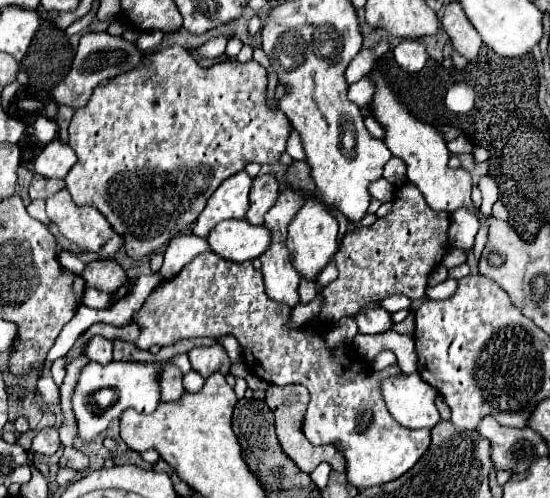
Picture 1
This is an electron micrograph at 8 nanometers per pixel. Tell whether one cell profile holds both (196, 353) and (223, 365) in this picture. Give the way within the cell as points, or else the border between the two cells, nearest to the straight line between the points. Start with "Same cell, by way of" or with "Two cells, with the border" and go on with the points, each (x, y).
Same cell, by way of (208, 351)

